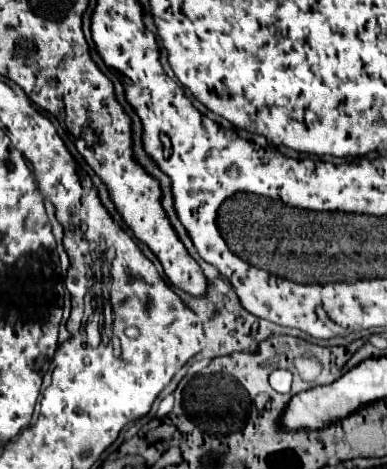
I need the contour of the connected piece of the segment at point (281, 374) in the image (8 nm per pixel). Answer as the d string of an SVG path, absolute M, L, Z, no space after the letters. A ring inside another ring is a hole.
M276 369L270 375L270 385L278 393L290 393L292 385L292 373L286 369Z

